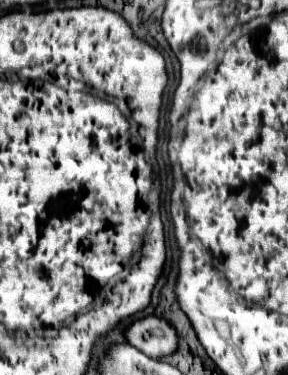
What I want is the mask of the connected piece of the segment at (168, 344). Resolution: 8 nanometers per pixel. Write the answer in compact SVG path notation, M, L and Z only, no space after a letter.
M146 316L134 322L126 330L126 338L132 346L150 358L172 356L180 348L180 336L176 328L158 316Z

